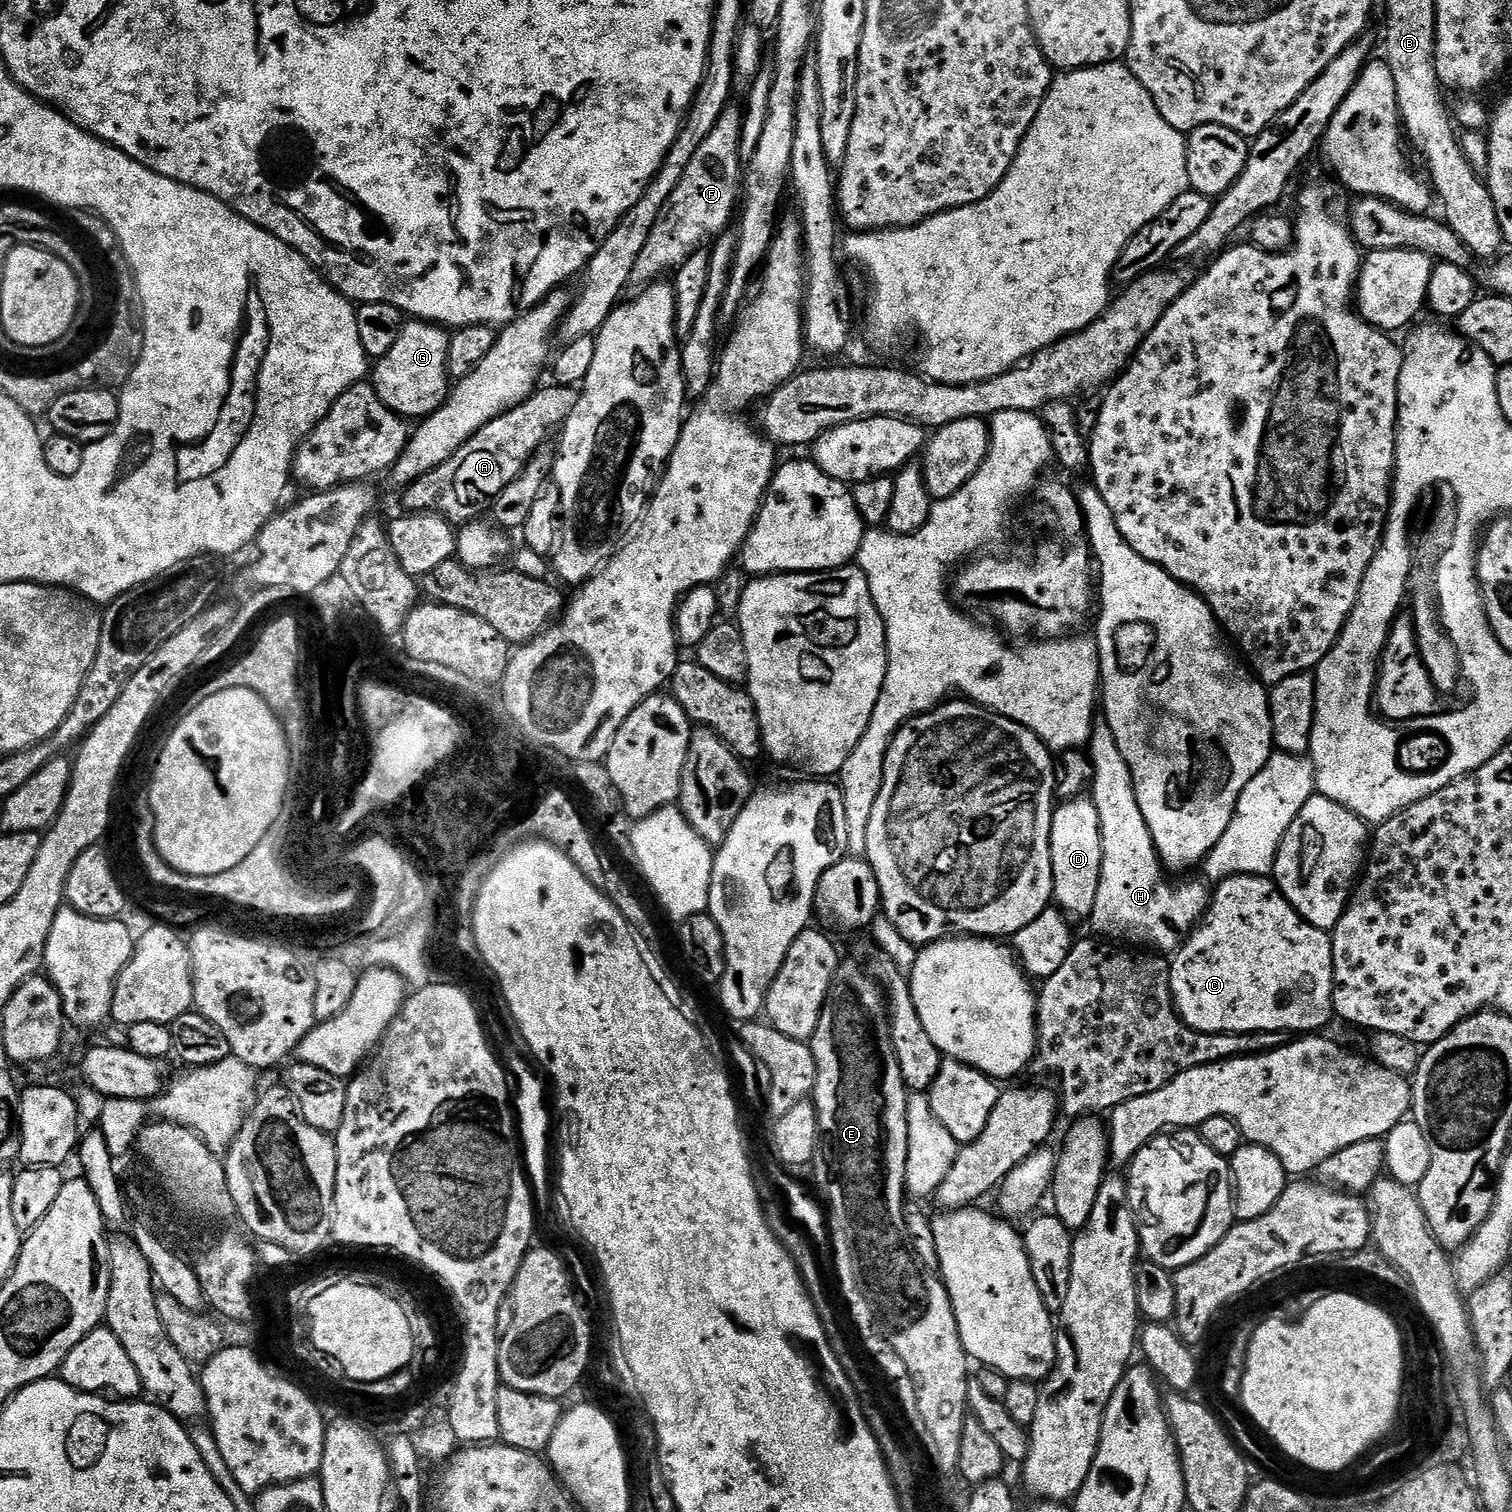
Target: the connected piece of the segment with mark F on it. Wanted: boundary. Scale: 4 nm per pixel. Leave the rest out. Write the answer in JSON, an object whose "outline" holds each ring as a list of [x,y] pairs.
{"outline":[[[729,106],[722,110],[714,130],[710,130],[710,135],[694,153],[690,166],[686,166],[682,182],[678,182],[674,194],[666,198],[666,206],[662,206],[662,214],[658,214],[654,230],[650,230],[650,238],[646,238],[646,246],[642,246],[638,262],[634,262],[633,285],[647,286],[659,281],[660,272],[671,273],[679,268],[686,258],[701,251],[729,227],[728,222],[731,218],[733,221],[742,194],[742,161],[739,154],[742,126],[743,115],[739,107]]]}

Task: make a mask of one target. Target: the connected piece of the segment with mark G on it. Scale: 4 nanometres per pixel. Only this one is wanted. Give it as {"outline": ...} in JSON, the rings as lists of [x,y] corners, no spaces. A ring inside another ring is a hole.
{"outline":[[[412,318],[404,323],[402,334],[398,334],[398,339],[390,349],[390,354],[379,357],[370,372],[372,389],[376,391],[378,398],[382,398],[382,402],[386,402],[390,410],[394,410],[405,418],[411,418],[411,416],[423,418],[431,412],[437,412],[444,405],[450,391],[450,377],[446,366],[446,358],[450,350],[448,337],[449,333],[445,329],[438,324],[429,324],[427,320]]]}

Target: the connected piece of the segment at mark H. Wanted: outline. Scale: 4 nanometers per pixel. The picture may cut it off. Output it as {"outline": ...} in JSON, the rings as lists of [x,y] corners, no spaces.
{"outline":[[[1093,719],[1092,733],[1086,745],[1086,757],[1092,766],[1090,799],[1098,810],[1102,830],[1102,878],[1098,886],[1098,898],[1094,898],[1094,910],[1090,917],[1092,928],[1096,932],[1101,932],[1096,934],[1108,942],[1119,942],[1121,945],[1135,946],[1140,950],[1151,950],[1156,954],[1175,953],[1185,937],[1208,911],[1209,885],[1199,884],[1196,880],[1184,880],[1181,884],[1171,884],[1170,881],[1164,880],[1166,869],[1160,863],[1160,855],[1156,852],[1152,835],[1146,826],[1146,818],[1142,818],[1142,810],[1134,794],[1130,766],[1126,766],[1126,758],[1122,758],[1122,750],[1118,750],[1114,730],[1110,730],[1107,720]]]}

